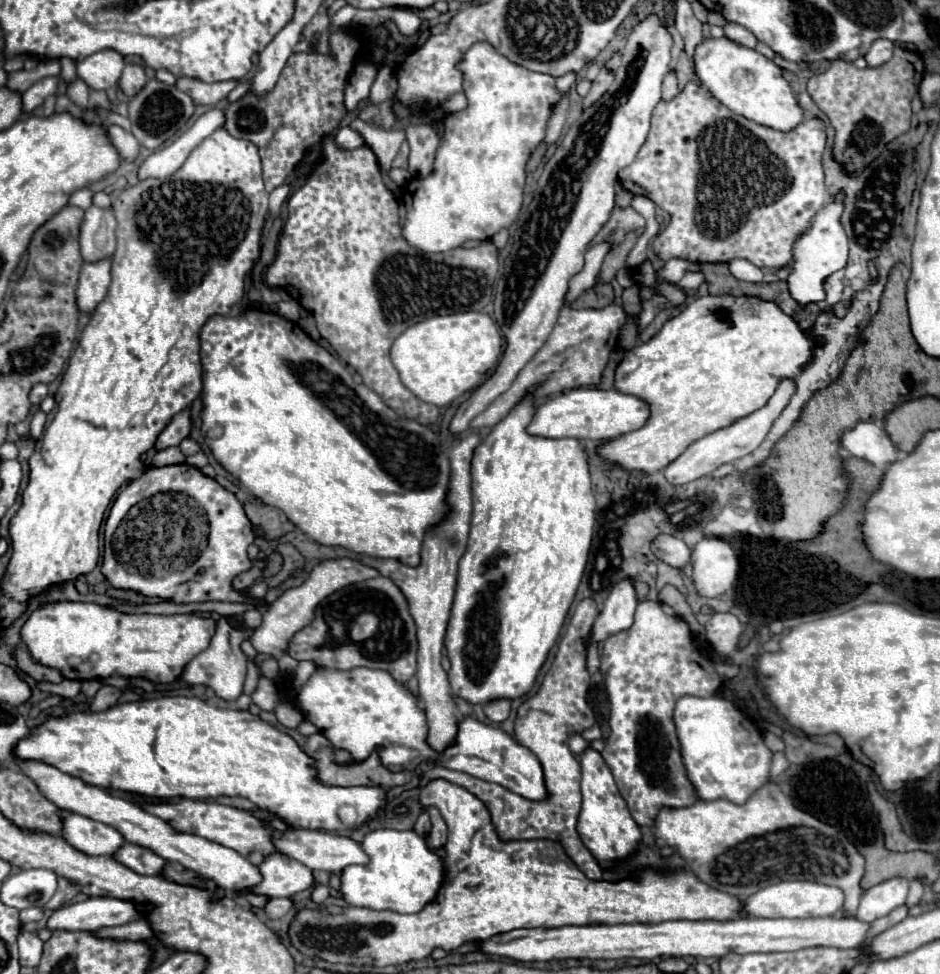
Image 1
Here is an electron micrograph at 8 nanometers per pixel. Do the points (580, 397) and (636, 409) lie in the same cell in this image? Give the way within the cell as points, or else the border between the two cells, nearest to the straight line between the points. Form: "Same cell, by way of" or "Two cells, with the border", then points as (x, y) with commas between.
Same cell, by way of (608, 402)

